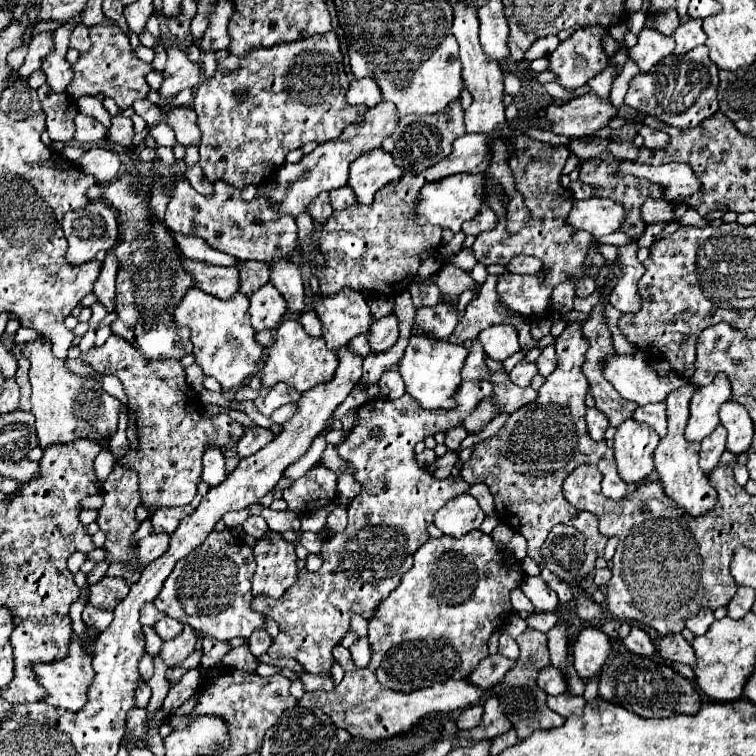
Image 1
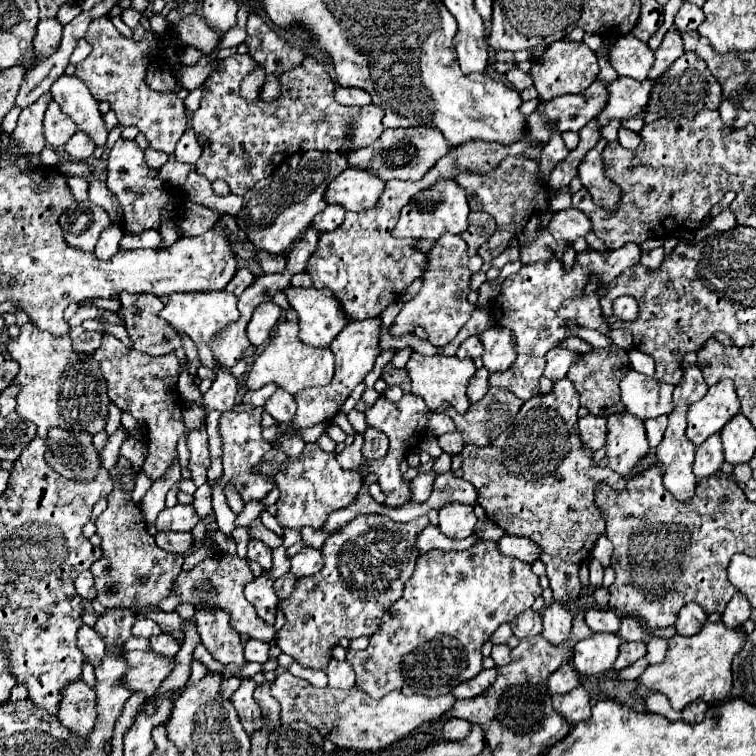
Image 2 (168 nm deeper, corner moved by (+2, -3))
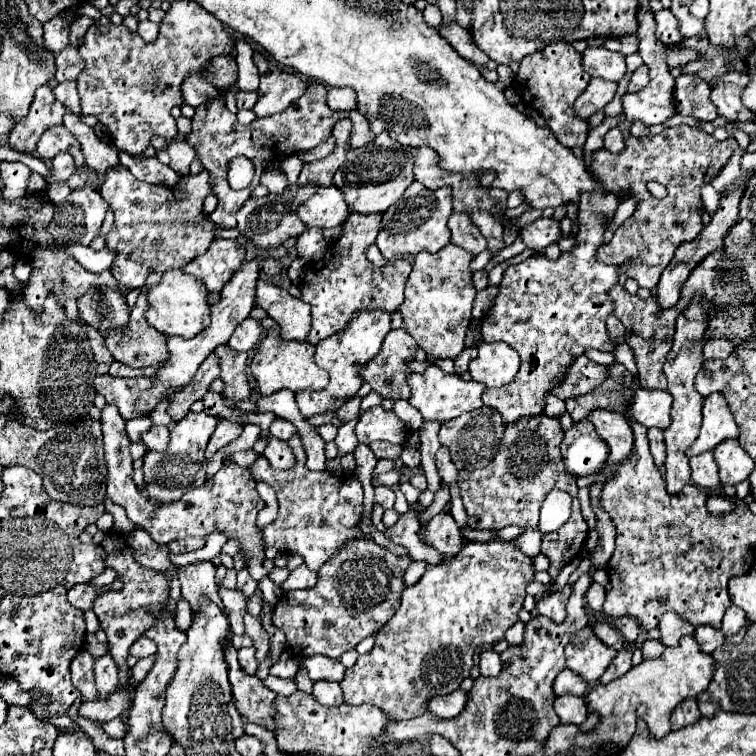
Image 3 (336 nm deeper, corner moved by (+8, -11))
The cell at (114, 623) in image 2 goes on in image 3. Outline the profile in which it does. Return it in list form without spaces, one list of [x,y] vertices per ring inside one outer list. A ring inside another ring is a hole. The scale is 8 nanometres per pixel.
[[[107,654],[103,658],[97,658],[95,662],[95,684],[99,690],[99,698],[107,698],[111,696],[111,692],[115,692],[117,688],[117,666],[113,662],[113,658]]]

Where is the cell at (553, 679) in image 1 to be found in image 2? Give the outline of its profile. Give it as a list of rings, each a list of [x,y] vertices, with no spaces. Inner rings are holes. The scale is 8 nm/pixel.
[[[563,664],[559,670],[555,670],[549,680],[547,680],[547,688],[551,694],[565,694],[571,692],[573,688],[577,688],[581,684],[579,674],[575,672],[575,668],[571,664]]]

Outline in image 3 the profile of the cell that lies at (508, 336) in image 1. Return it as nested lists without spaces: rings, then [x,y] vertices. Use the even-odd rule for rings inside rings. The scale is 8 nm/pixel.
[[[483,342],[479,346],[477,360],[471,362],[469,374],[475,382],[483,382],[487,388],[499,388],[509,384],[519,370],[519,354],[503,344]]]

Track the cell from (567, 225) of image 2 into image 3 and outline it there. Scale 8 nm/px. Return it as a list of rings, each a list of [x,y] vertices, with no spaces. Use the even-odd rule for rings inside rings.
[[[537,218],[535,222],[519,230],[519,238],[525,242],[527,248],[541,252],[551,242],[559,242],[563,236],[561,236],[561,230],[555,218]]]

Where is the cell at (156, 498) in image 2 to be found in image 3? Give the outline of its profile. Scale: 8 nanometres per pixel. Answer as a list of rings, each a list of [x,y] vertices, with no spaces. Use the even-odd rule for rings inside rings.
[[[151,426],[147,432],[141,434],[141,440],[147,448],[165,450],[163,444],[169,442],[169,428],[167,426]]]

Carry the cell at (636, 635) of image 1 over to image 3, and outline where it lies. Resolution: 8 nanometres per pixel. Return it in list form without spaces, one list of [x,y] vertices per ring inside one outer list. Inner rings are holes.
[[[621,650],[621,652],[617,652],[611,666],[601,676],[601,684],[609,684],[615,678],[621,678],[627,670],[631,670],[631,650]]]

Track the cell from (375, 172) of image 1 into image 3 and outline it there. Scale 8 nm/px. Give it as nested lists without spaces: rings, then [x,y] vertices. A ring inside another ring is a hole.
[[[335,186],[319,188],[307,202],[295,208],[295,214],[309,228],[335,228],[347,220],[349,208],[343,200],[343,192]]]

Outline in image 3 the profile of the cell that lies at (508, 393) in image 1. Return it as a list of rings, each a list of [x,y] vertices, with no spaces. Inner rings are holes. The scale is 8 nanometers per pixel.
[[[483,406],[479,410],[467,412],[463,416],[457,416],[455,420],[447,420],[441,424],[439,430],[439,442],[451,450],[451,460],[457,464],[457,468],[467,468],[467,470],[477,470],[483,468],[491,462],[491,458],[497,452],[497,446],[503,438],[505,424],[499,418],[499,412],[491,410],[489,406]]]

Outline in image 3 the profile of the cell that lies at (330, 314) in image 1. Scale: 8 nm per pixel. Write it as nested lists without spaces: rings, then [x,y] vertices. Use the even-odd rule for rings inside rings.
[[[259,278],[255,288],[255,306],[263,308],[267,316],[279,324],[279,334],[283,340],[307,340],[311,330],[309,304],[293,298],[287,290]]]

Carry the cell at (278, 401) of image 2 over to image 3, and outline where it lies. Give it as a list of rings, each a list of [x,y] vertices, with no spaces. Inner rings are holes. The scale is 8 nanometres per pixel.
[[[277,418],[273,424],[271,424],[271,434],[275,436],[275,438],[279,438],[279,440],[283,440],[283,442],[287,442],[295,432],[297,432],[297,428],[291,424],[291,422],[287,422],[287,420],[283,420],[283,418]]]

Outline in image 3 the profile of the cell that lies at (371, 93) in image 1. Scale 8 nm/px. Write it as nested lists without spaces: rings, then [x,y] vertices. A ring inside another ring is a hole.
[[[329,88],[327,104],[329,104],[329,108],[335,110],[335,112],[355,110],[355,108],[357,108],[355,92],[351,92],[351,88]]]

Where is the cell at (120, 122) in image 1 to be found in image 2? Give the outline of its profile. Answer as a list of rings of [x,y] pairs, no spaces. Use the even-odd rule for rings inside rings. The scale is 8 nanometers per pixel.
[[[119,138],[115,142],[115,146],[111,148],[109,164],[107,164],[107,186],[117,196],[119,204],[123,208],[125,230],[129,230],[131,234],[139,234],[149,228],[159,228],[161,208],[167,202],[171,188],[165,186],[157,178],[157,170],[147,166],[147,162],[143,158],[143,150],[137,146],[135,140]]]

